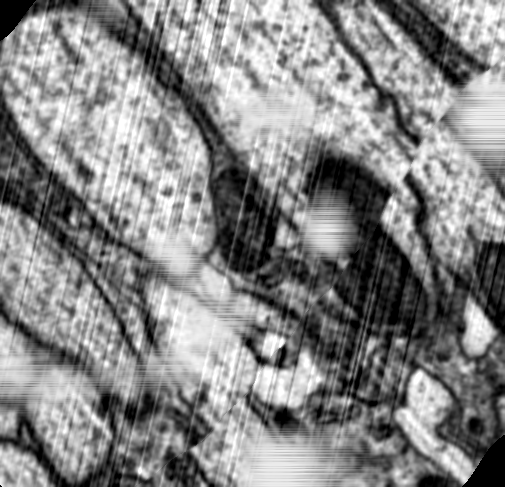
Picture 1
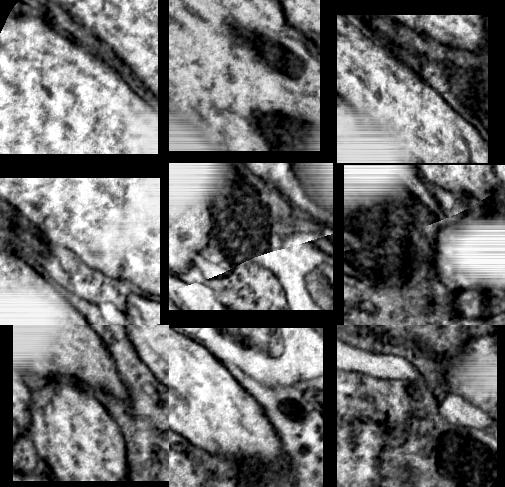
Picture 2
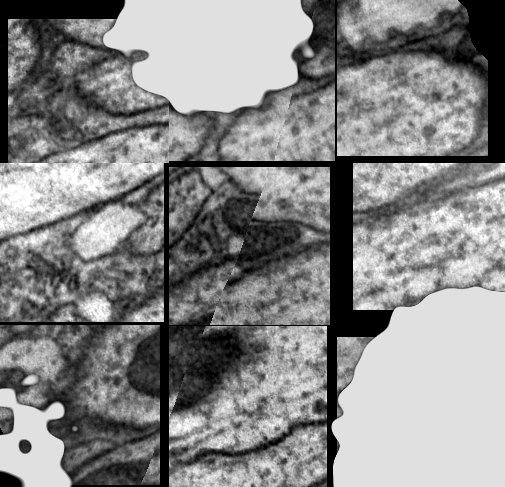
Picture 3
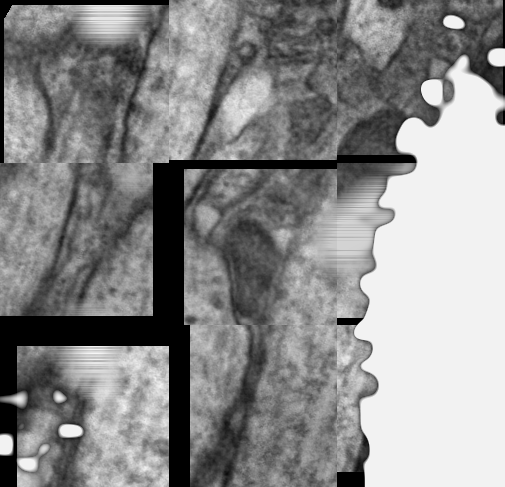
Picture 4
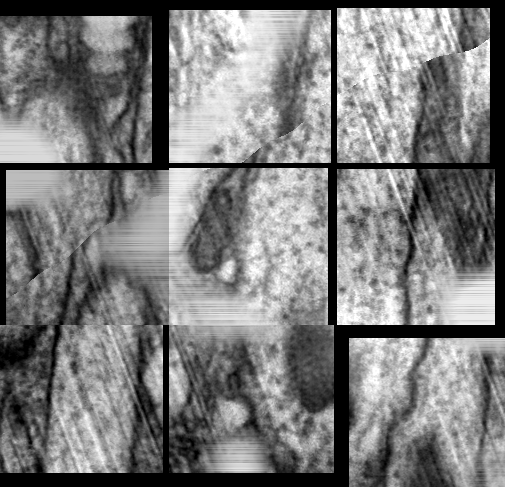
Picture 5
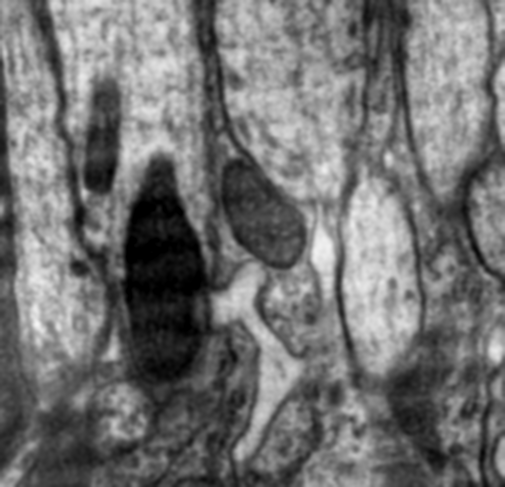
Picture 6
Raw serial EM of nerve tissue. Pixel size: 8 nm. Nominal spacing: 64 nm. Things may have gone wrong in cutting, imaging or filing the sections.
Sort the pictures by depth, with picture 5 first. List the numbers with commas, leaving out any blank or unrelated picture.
5, 3, 4, 1, 2, 6

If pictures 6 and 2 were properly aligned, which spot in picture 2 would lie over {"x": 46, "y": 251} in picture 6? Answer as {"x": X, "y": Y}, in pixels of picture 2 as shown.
{"x": 382, "y": 94}

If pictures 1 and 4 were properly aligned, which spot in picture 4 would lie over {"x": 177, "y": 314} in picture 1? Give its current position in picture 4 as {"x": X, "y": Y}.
{"x": 128, "y": 186}

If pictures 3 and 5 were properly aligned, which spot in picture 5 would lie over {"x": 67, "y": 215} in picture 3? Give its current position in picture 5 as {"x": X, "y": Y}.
{"x": 135, "y": 398}

